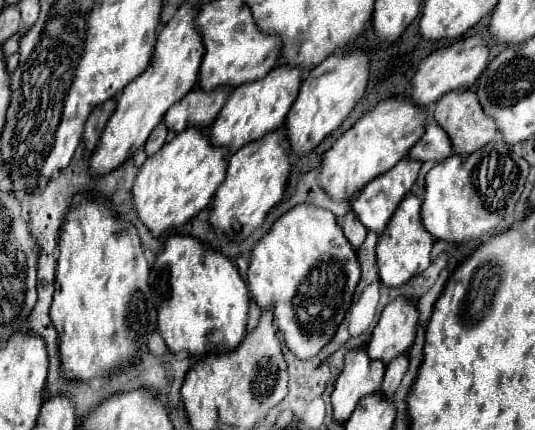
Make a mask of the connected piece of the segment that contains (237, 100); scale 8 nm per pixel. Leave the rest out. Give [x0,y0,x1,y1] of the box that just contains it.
[209,65,303,153]

